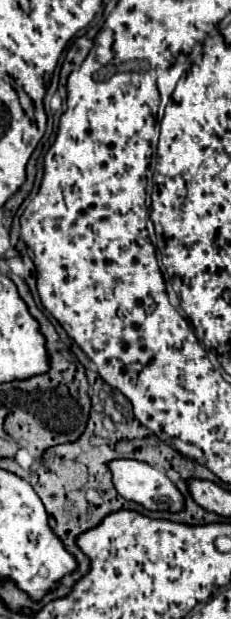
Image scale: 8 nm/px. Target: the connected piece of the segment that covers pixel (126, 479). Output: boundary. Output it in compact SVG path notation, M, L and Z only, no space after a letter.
M117 459L117 461L111 461L109 467L111 467L111 473L113 473L115 489L119 491L121 497L125 497L129 501L135 501L149 511L179 513L179 511L185 509L185 497L175 487L175 483L165 475L165 471L159 471L157 467L135 461L135 459Z

